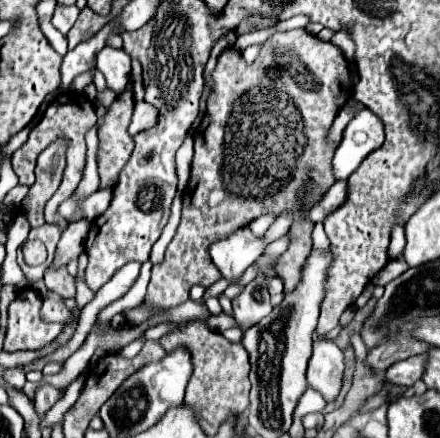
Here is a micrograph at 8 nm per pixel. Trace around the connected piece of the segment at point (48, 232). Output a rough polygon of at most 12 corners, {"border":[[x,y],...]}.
{"border":[[58,224],[32,228],[28,238],[38,238],[48,248],[48,262],[54,260],[62,236]]}

